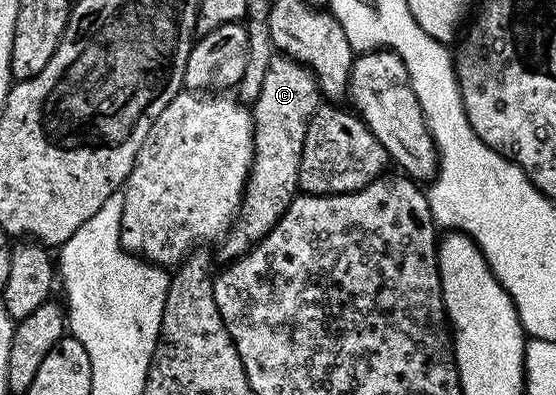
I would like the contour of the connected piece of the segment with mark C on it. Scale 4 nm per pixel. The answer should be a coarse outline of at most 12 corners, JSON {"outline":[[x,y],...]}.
{"outline":[[274,55],[252,114],[252,170],[225,262],[244,256],[298,193],[322,94]]}

